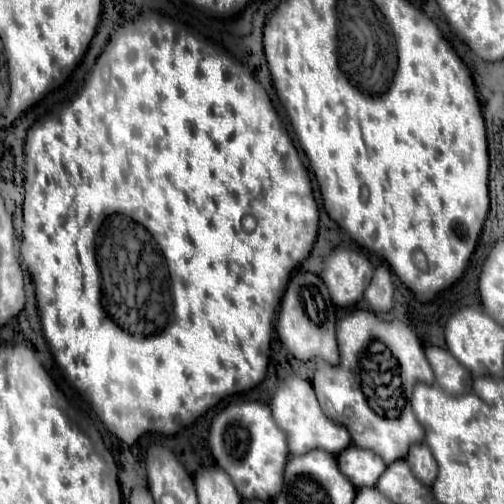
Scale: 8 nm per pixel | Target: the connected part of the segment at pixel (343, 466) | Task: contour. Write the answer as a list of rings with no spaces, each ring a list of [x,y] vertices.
[[[350,445],[336,459],[338,459],[340,471],[350,479],[350,483],[354,483],[356,489],[374,487],[378,477],[386,469],[384,461],[376,453],[368,449],[360,449],[356,445]]]

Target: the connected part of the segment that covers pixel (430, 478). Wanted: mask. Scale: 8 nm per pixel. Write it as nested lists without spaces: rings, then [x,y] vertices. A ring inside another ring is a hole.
[[[424,443],[410,447],[410,453],[408,453],[408,457],[406,457],[406,463],[410,465],[410,469],[414,471],[414,475],[416,475],[426,487],[430,487],[430,485],[434,483],[438,467],[436,467],[436,461],[434,461],[430,449],[428,449]]]

